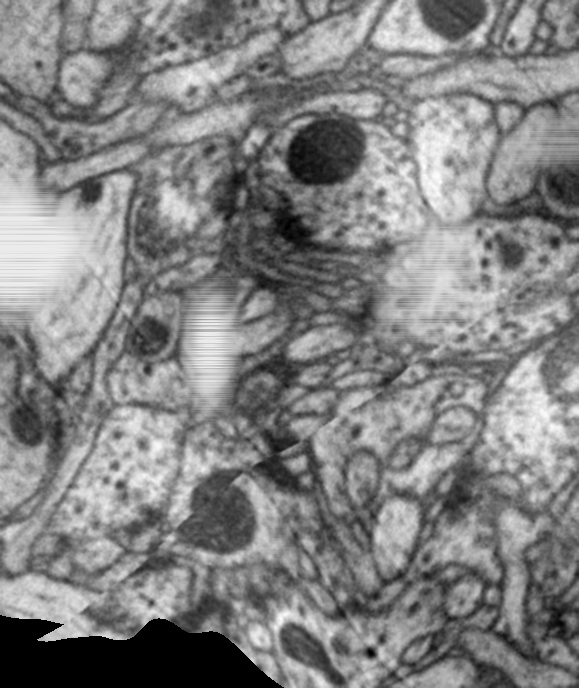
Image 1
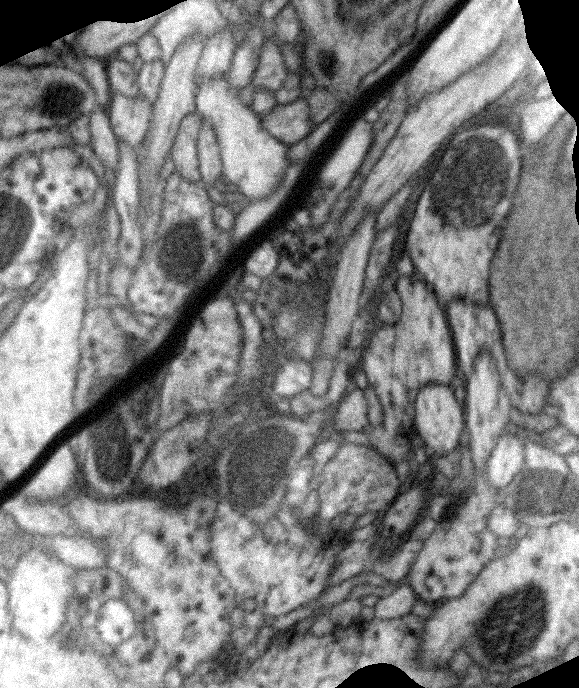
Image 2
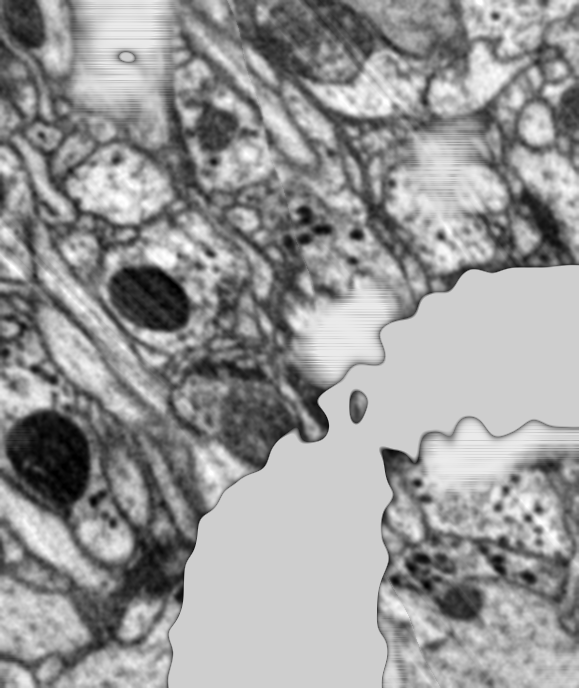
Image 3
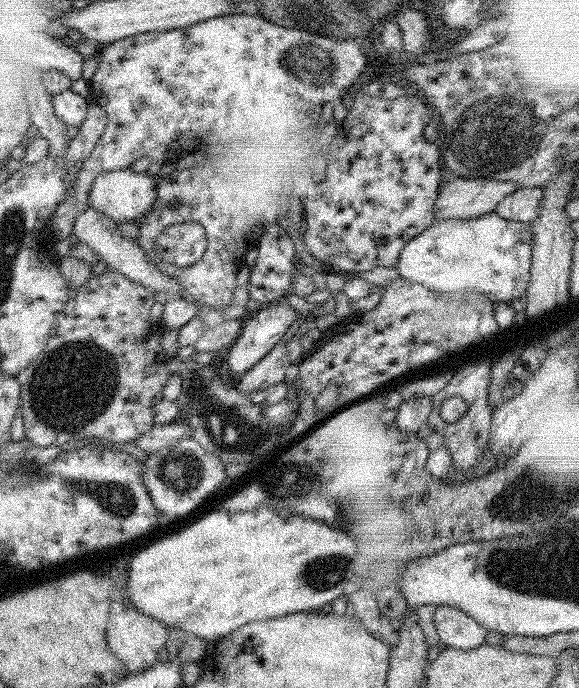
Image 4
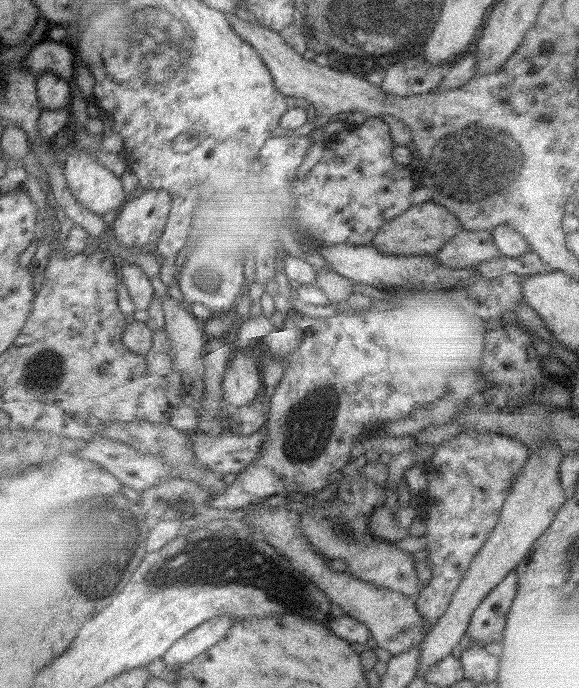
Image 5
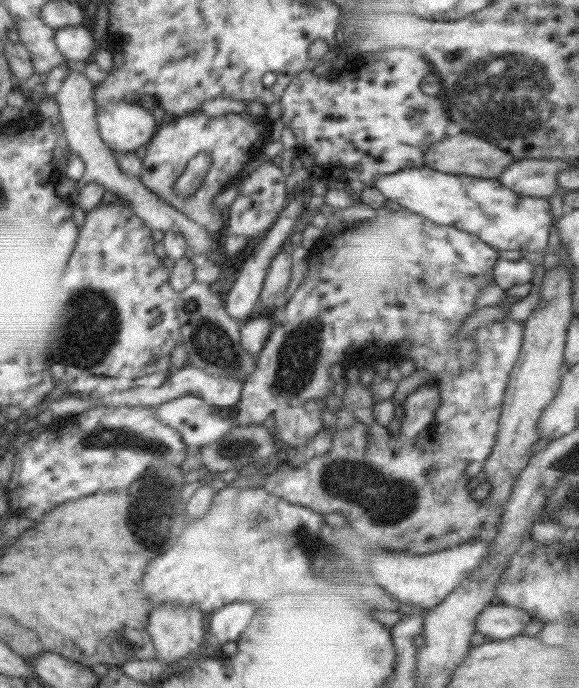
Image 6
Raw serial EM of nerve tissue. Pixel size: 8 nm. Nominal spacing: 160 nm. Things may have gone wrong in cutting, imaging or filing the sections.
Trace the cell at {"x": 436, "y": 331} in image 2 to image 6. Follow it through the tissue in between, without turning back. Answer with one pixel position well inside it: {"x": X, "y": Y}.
{"x": 233, "y": 142}

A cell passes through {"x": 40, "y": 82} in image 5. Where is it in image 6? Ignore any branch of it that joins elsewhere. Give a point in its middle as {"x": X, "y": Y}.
{"x": 76, "y": 44}

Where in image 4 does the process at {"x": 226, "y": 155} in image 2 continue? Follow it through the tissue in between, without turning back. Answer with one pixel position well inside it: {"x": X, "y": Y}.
{"x": 484, "y": 253}

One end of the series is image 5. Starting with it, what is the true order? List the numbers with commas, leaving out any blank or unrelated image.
5, 6, 4, 1, 3, 2

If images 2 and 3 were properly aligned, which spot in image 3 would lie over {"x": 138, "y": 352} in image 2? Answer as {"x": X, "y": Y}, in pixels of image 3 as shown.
{"x": 220, "y": 376}

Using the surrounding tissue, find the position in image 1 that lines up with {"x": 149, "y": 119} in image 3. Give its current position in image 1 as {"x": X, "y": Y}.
{"x": 516, "y": 177}

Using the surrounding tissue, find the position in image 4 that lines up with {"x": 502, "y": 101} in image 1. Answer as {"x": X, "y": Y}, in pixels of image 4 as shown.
{"x": 532, "y": 209}

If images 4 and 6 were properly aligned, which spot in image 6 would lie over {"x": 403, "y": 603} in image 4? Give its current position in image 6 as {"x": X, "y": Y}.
{"x": 439, "y": 602}

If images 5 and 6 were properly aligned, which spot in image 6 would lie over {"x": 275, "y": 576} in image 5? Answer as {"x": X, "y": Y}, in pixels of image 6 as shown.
{"x": 302, "y": 539}

